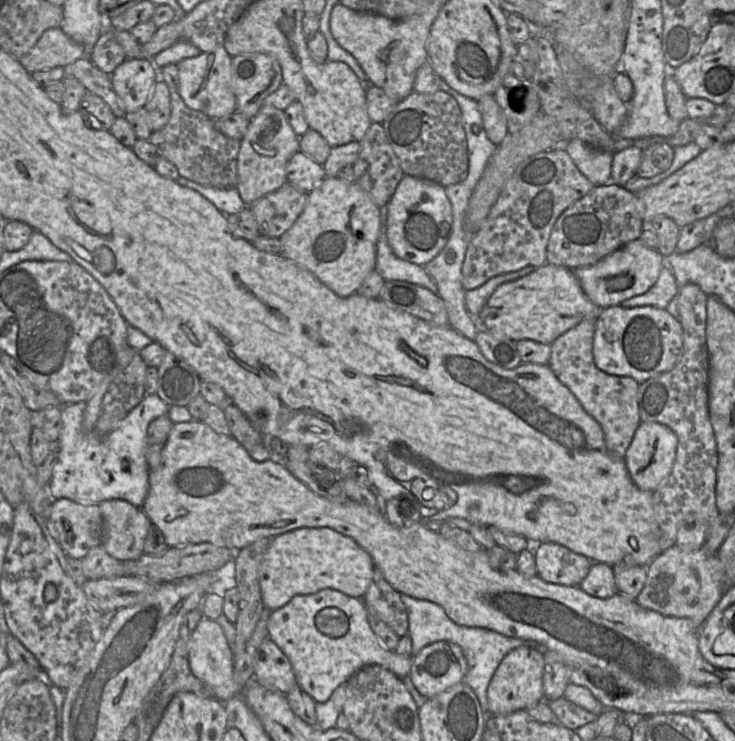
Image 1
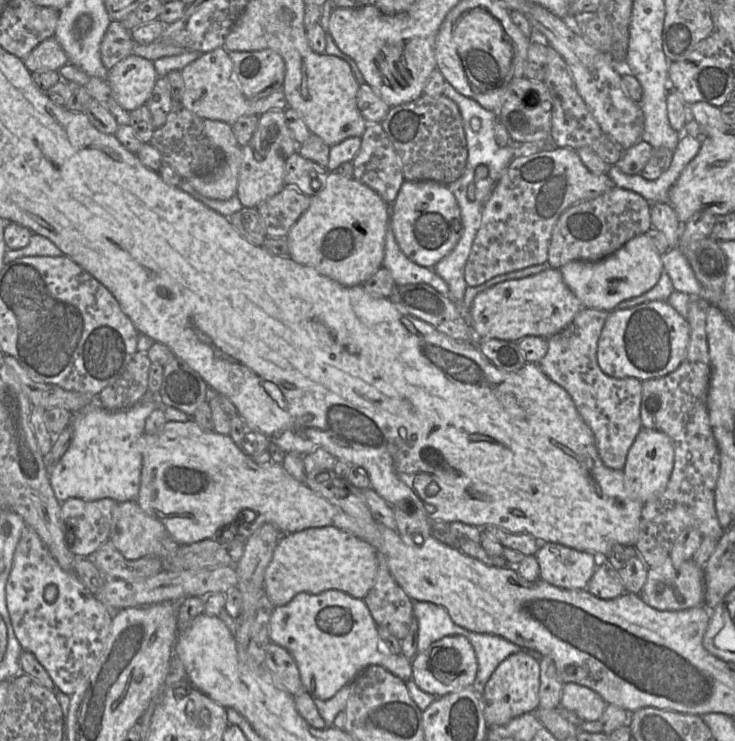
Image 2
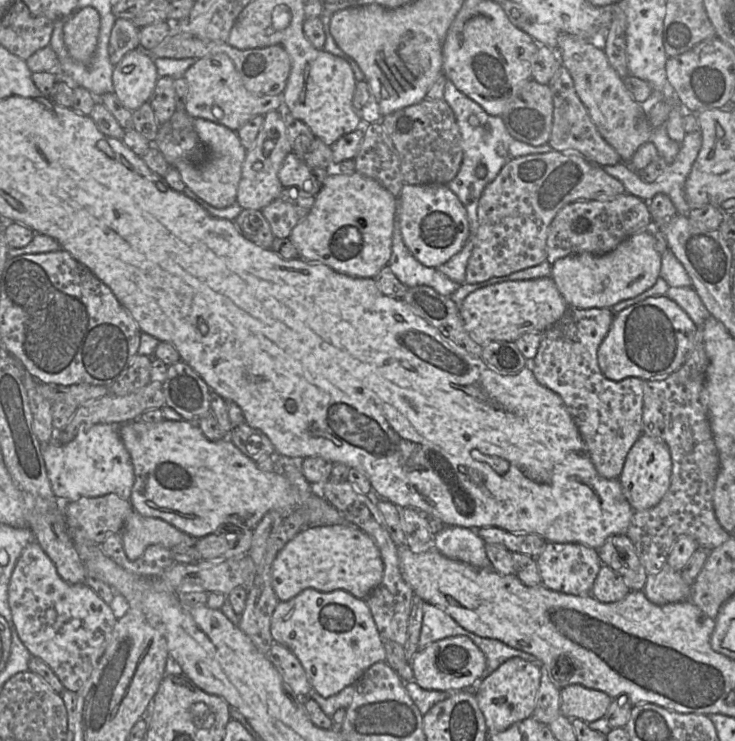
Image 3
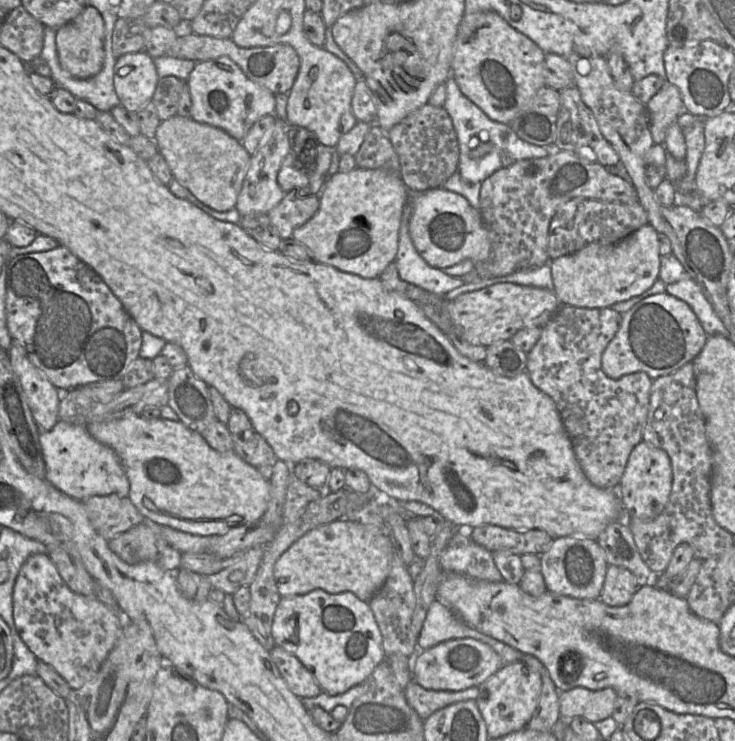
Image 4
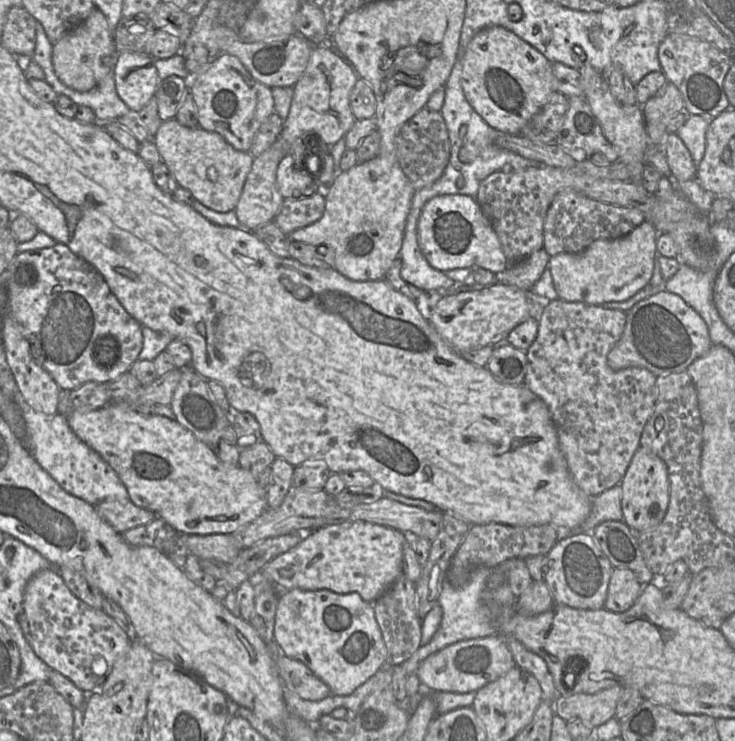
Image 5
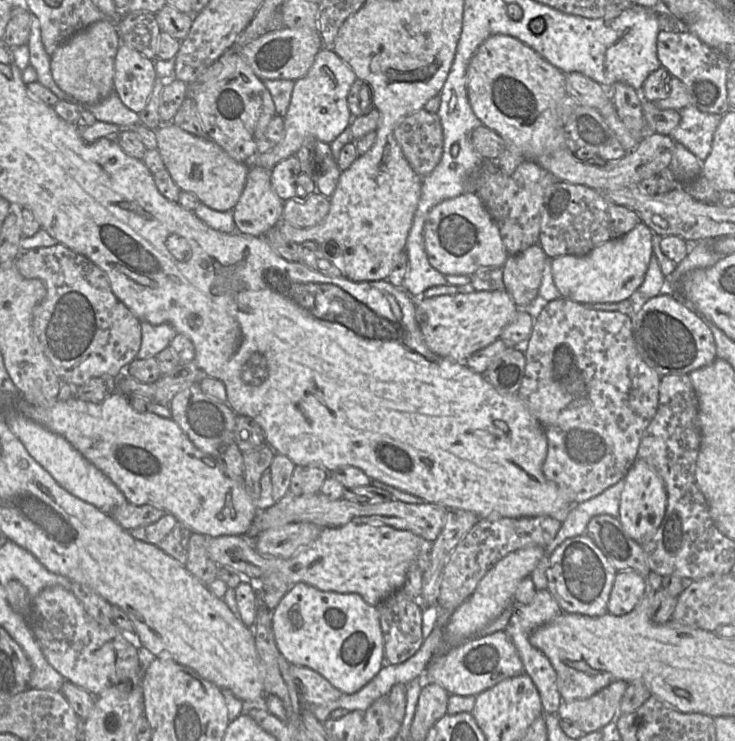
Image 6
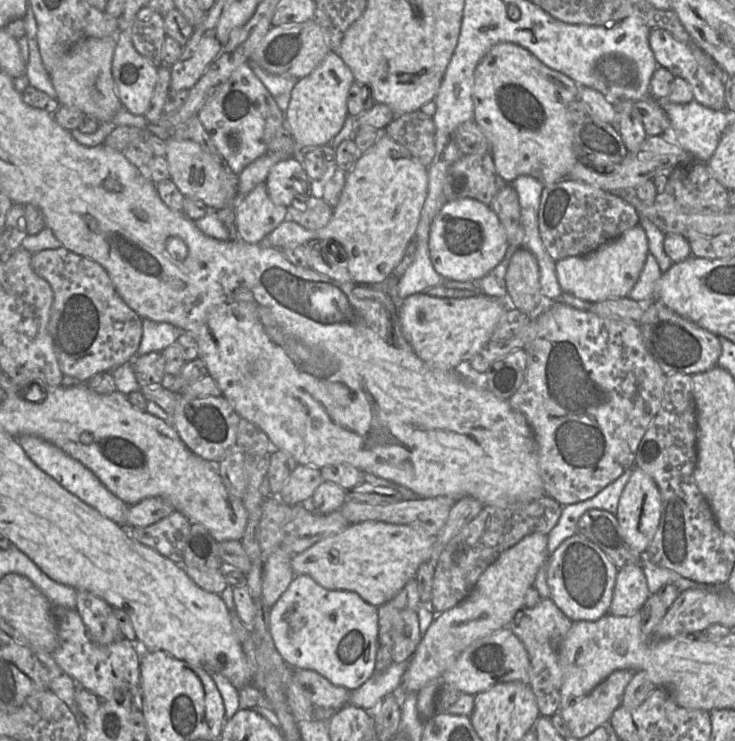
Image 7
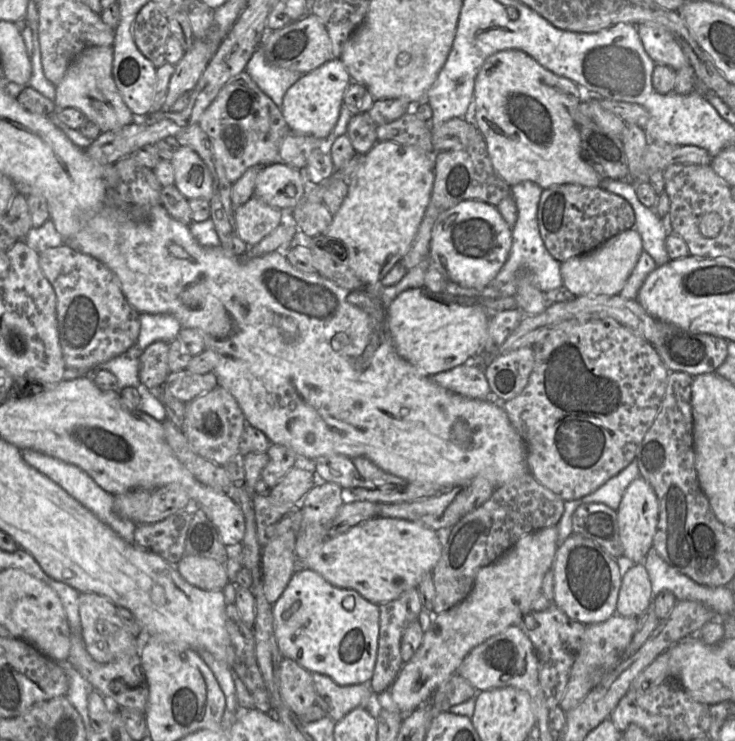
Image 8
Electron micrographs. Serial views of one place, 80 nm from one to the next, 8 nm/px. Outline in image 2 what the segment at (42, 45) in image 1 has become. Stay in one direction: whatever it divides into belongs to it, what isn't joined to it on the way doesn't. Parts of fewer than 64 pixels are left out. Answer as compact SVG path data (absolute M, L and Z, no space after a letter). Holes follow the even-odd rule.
M53 36L42 41L24 59L26 68L32 73L36 71L59 71L69 63L69 59Z

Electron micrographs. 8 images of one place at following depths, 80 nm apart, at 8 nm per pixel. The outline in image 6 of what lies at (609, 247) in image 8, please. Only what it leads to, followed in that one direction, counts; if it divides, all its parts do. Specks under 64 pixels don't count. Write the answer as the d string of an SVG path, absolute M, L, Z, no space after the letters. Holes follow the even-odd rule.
M638 223L627 234L602 243L586 255L563 255L551 259L553 281L561 297L581 304L623 302L642 284L651 257L653 231Z

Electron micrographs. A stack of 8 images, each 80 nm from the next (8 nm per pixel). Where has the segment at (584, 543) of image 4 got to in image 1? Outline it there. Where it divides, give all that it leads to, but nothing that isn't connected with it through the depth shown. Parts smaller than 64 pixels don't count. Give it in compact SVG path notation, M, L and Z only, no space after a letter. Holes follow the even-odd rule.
M553 543L532 544L537 575L544 581L578 586L587 576L592 561L567 547Z

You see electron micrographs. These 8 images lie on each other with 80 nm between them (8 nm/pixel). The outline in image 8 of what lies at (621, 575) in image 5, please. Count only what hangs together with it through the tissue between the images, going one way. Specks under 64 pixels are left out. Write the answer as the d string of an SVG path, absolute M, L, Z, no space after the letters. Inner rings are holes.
M629 564L622 573L616 604L616 614L622 617L640 616L653 602L651 582L641 564Z

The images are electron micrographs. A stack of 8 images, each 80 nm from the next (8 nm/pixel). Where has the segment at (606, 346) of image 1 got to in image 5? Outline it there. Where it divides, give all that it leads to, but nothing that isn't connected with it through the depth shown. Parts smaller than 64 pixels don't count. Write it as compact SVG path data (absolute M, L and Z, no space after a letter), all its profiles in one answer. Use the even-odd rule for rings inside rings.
M659 289L627 312L624 331L608 353L607 364L615 371L629 367L646 368L658 377L686 371L711 346L709 330L702 317L680 296Z

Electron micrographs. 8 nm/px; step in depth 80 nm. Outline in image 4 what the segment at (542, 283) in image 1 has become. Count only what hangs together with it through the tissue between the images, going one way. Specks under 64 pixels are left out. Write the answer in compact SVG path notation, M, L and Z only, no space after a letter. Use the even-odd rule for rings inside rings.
M504 282L461 294L448 301L448 313L463 340L475 346L488 347L510 340L518 330L542 328L560 306L561 303L553 291Z

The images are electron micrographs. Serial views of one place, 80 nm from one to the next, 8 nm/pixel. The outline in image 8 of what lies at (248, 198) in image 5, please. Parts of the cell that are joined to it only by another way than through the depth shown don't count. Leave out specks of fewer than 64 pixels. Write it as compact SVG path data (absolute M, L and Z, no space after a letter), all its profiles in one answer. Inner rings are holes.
M253 196L235 210L235 222L240 238L255 246L285 221L286 213L258 196Z

